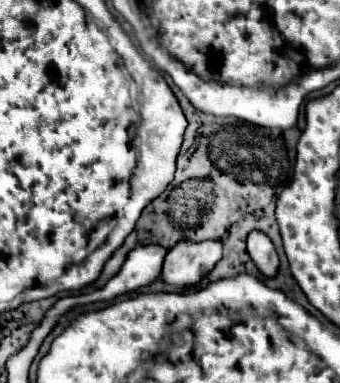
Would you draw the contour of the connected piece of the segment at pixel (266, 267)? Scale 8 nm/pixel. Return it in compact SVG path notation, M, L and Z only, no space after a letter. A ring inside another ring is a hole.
M251 231L249 233L247 251L265 277L273 277L277 273L279 257L277 257L277 251L275 251L271 239L263 231Z

